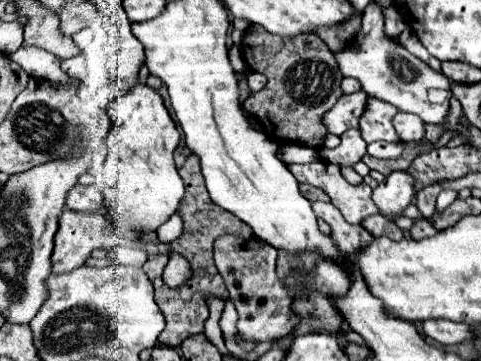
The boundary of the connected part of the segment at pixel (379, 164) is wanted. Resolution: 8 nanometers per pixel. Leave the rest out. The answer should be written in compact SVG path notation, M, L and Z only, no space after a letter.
M362 156L362 162L370 168L370 170L376 170L384 176L392 174L394 170L406 170L410 166L410 160L404 160L404 158L398 158L398 160L376 160L372 156Z

